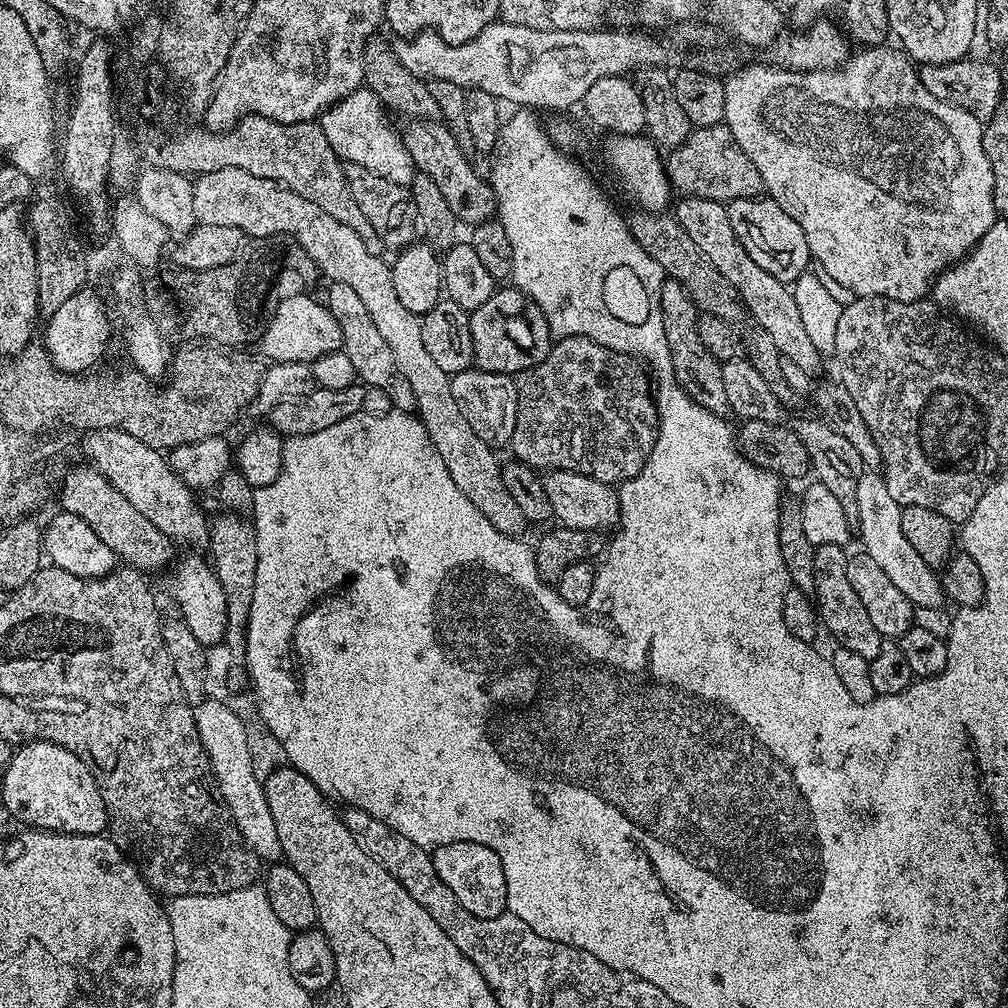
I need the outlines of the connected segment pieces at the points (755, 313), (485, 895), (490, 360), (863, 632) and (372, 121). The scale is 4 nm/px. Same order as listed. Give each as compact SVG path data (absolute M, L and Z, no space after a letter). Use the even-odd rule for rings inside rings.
M684 196L680 200L674 209L674 215L682 230L686 230L686 234L690 234L691 240L697 244L698 250L702 250L702 254L706 254L706 258L714 262L718 274L722 274L722 278L727 278L730 286L738 290L746 310L754 318L754 322L758 322L758 326L762 326L762 330L770 334L781 357L794 362L794 366L799 366L801 370L816 374L822 354L806 334L791 287L774 278L774 274L766 274L766 270L762 270L762 266L758 266L758 262L754 262L750 254L746 254L746 246L738 242L738 234L734 234L734 226L730 226L727 207L721 201L697 196Z
M447 842L444 846L435 846L430 852L434 862L434 870L450 890L454 890L454 898L470 910L478 918L498 918L508 912L508 903L506 902L506 874L502 870L502 862L490 846L482 846L478 842Z
M504 287L493 292L486 302L482 302L482 306L470 314L470 338L474 338L475 367L484 372L515 377L516 373L525 372L547 358L554 337L538 305L519 288Z
M839 544L814 548L814 603L823 631L829 632L839 647L854 650L854 654L869 661L878 655L878 650L882 650L885 637L880 636L878 630L874 630L874 622L870 622L858 594L854 594L850 581L846 578L849 553L844 551Z
M362 86L320 113L318 123L322 134L326 134L326 142L330 142L330 150L334 150L341 162L362 166L370 170L370 174L378 174L389 182L408 186L417 173L416 165L406 150L403 135L388 125L387 118L380 99L368 87Z

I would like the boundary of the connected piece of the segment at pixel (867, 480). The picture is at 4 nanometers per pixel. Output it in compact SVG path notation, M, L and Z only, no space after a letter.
M865 470L860 475L858 478L858 518L855 523L860 527L860 540L864 543L861 544L862 551L870 558L874 558L874 562L878 562L878 567L886 573L886 578L890 578L890 582L894 582L894 586L898 586L898 590L902 590L902 594L906 594L906 598L913 606L916 608L939 608L946 600L941 577L938 575L937 569L931 568L926 562L922 562L921 556L914 551L914 546L910 546L906 534L902 534L900 509L901 506L898 502L894 502L880 472Z

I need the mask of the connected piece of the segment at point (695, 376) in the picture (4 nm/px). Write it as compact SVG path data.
M665 279L661 291L664 293L664 324L667 325L668 340L671 340L675 357L673 378L690 398L694 398L694 402L698 402L698 406L710 410L716 416L727 417L732 407L726 398L726 385L722 383L721 361L716 360L710 350L706 350L706 345L698 335L701 313L696 307L696 301L690 298L683 286L670 279Z

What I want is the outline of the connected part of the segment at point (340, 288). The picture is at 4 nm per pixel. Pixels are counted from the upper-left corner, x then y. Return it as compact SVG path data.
M331 282L327 287L326 305L330 314L338 320L338 325L341 326L342 351L350 358L357 377L369 385L372 383L374 387L381 388L388 395L389 402L396 407L393 409L397 413L415 413L416 395L414 390L410 390L410 382L406 382L406 378L398 370L398 366L394 362L394 354L390 354L390 346L386 346L386 338L382 338L378 326L374 326L374 318L370 318L370 313L367 312L362 298L358 298L358 293L351 286L345 286L342 282Z

